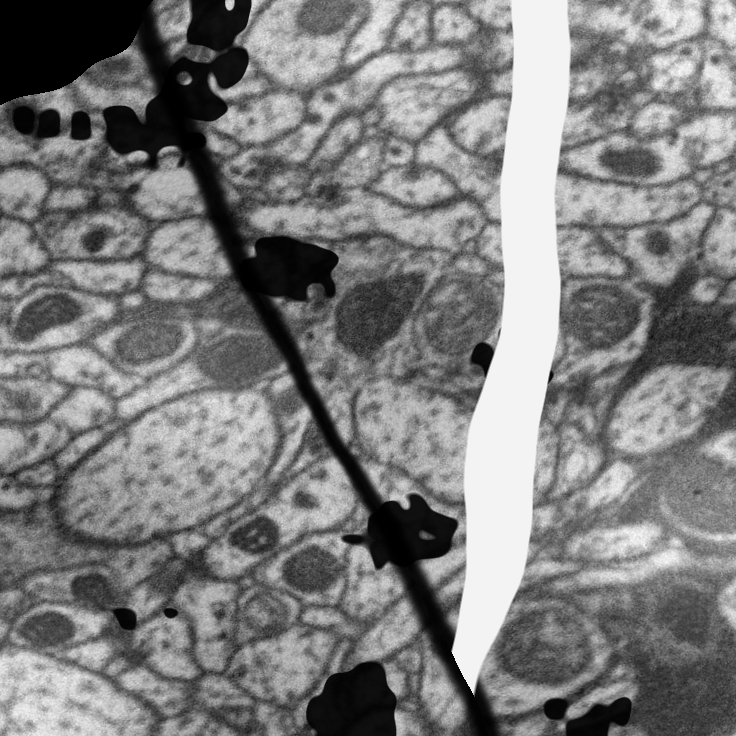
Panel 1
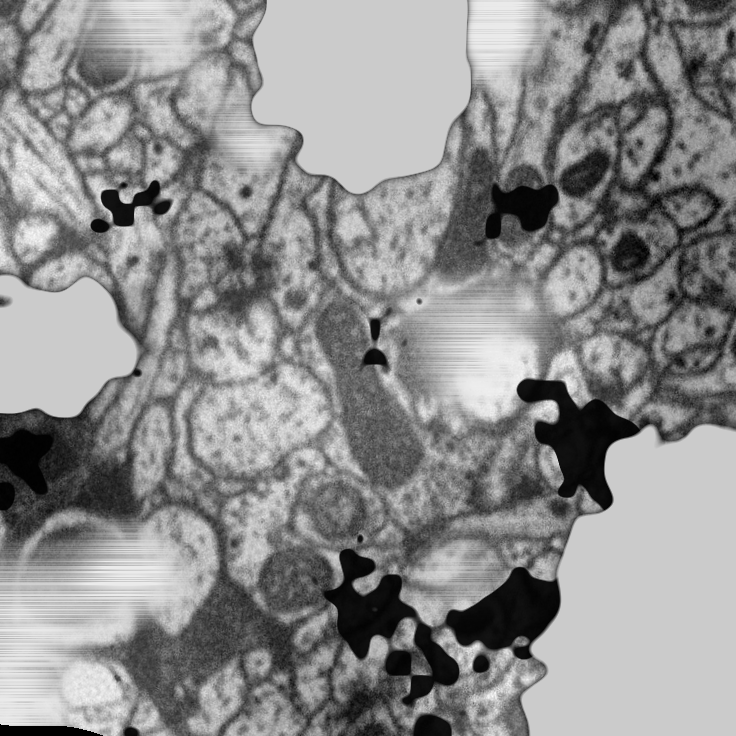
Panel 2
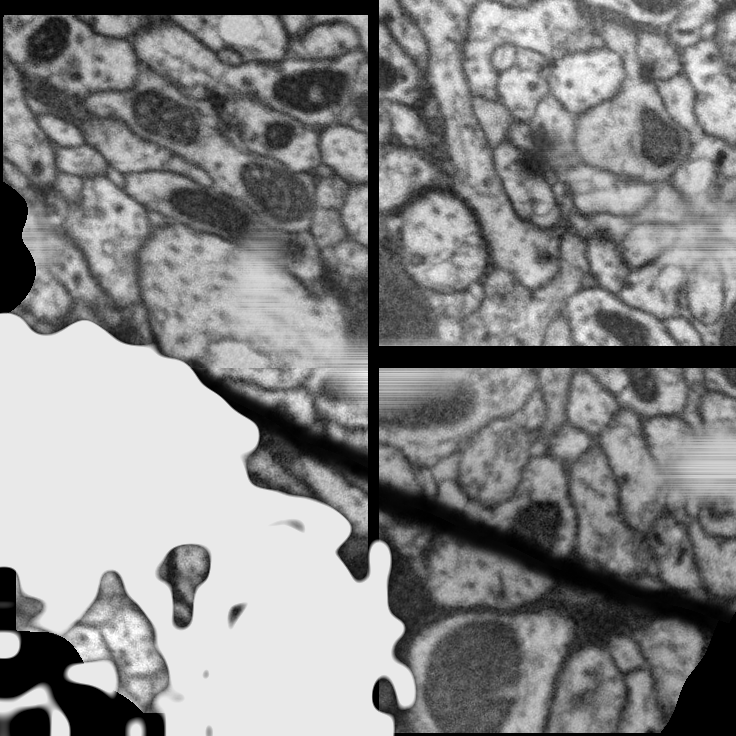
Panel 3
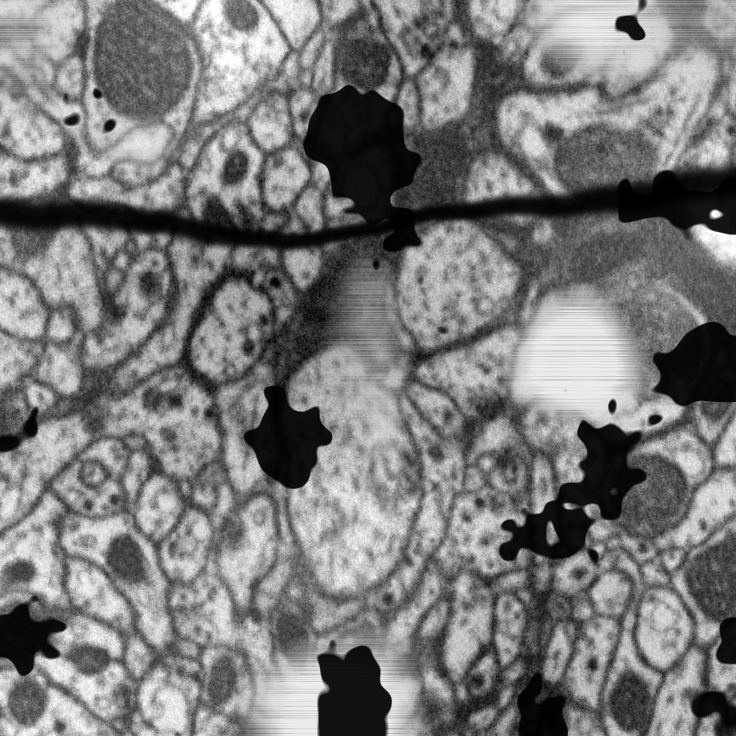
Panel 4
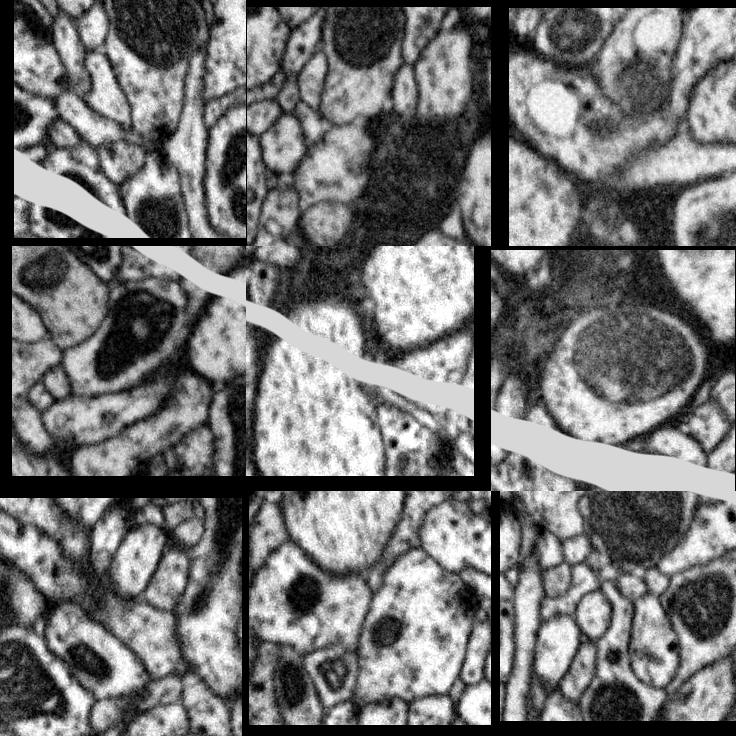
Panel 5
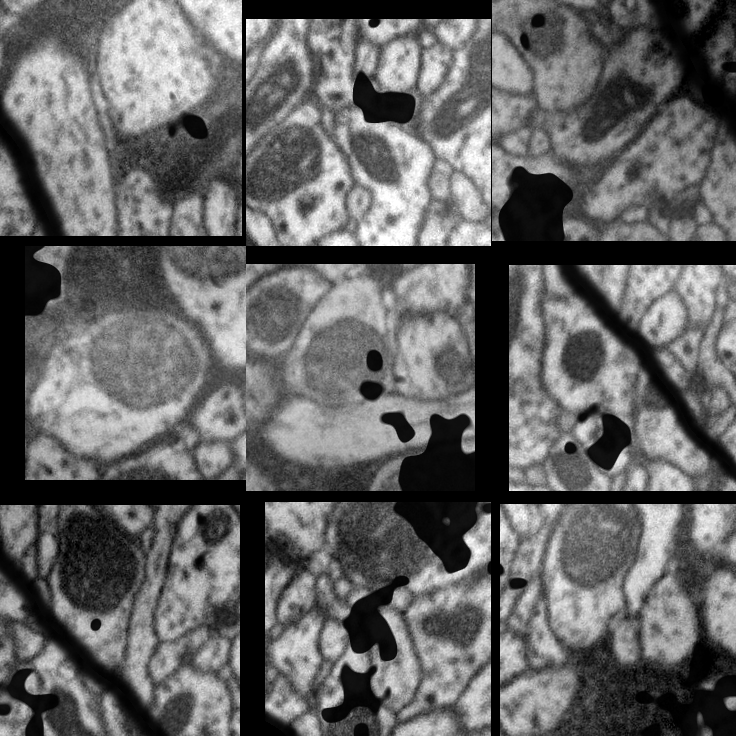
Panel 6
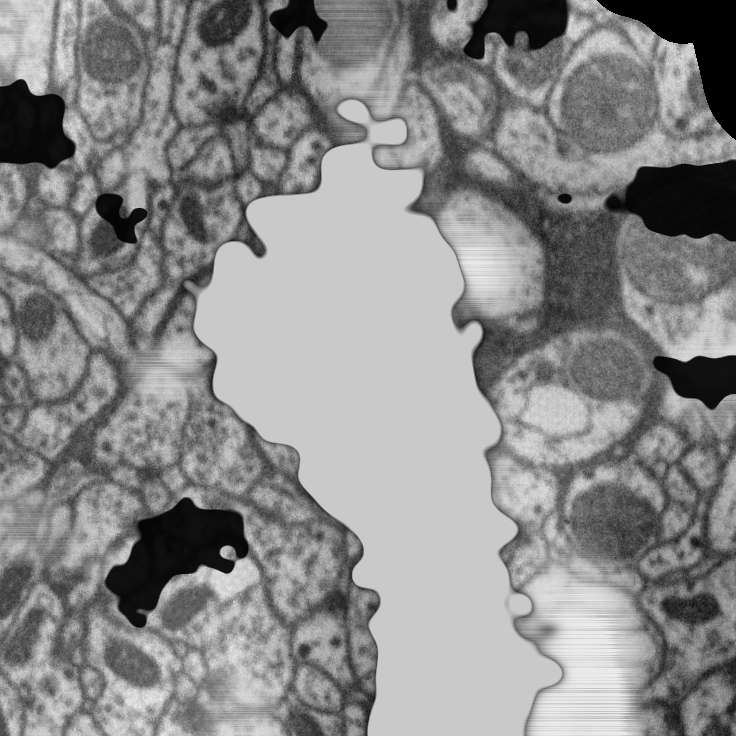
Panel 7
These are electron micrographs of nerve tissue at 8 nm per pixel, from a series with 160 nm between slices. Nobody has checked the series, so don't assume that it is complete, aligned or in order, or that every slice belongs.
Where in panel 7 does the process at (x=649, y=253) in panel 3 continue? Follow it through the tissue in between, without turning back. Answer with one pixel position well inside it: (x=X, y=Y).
(x=54, y=185)

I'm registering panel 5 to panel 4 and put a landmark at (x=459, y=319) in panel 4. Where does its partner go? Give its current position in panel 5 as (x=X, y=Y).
(x=446, y=309)

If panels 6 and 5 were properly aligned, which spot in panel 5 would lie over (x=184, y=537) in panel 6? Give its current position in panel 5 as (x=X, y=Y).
(x=224, y=0)

